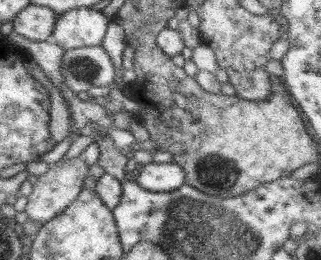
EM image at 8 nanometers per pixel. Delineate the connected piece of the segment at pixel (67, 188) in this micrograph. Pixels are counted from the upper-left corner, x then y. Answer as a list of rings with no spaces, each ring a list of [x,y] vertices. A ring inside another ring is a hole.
[[[80,157],[50,163],[48,172],[38,177],[38,180],[33,184],[32,194],[27,197],[28,204],[25,212],[28,219],[44,224],[59,216],[80,195],[87,176],[89,176],[89,166]]]

